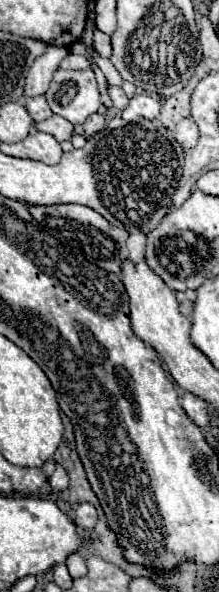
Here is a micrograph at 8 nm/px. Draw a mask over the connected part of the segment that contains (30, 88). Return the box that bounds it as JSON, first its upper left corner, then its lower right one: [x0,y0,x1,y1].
[25,47,69,97]

